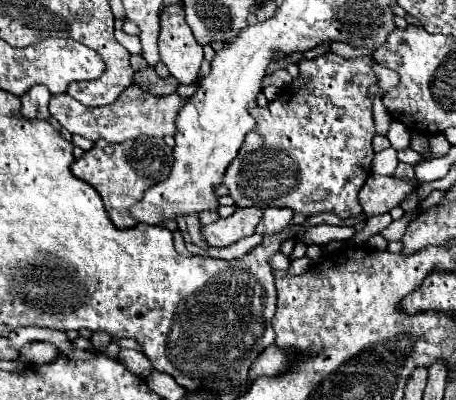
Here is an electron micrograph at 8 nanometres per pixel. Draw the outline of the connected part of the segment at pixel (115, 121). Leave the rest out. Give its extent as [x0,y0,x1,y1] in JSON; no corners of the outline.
[50,86,186,142]

